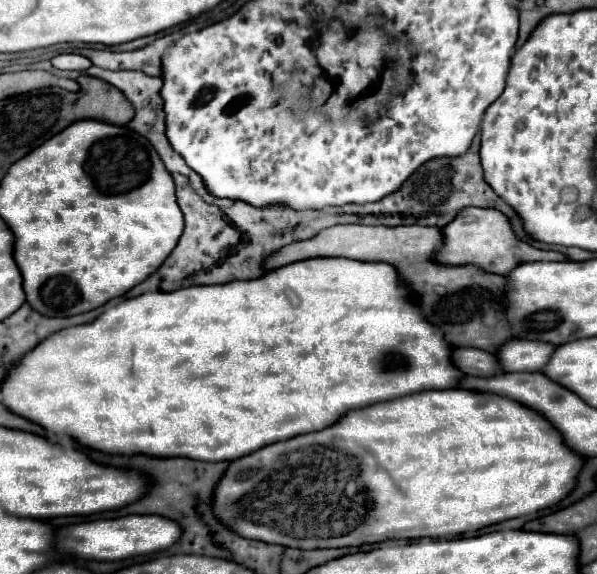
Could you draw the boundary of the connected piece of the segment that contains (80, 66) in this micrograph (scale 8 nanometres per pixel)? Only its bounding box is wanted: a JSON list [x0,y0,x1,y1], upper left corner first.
[51,54,91,70]

